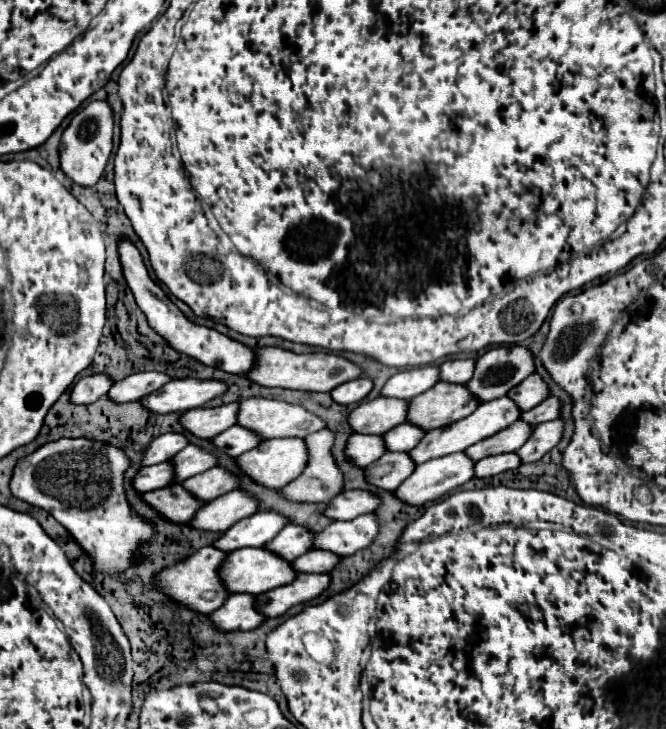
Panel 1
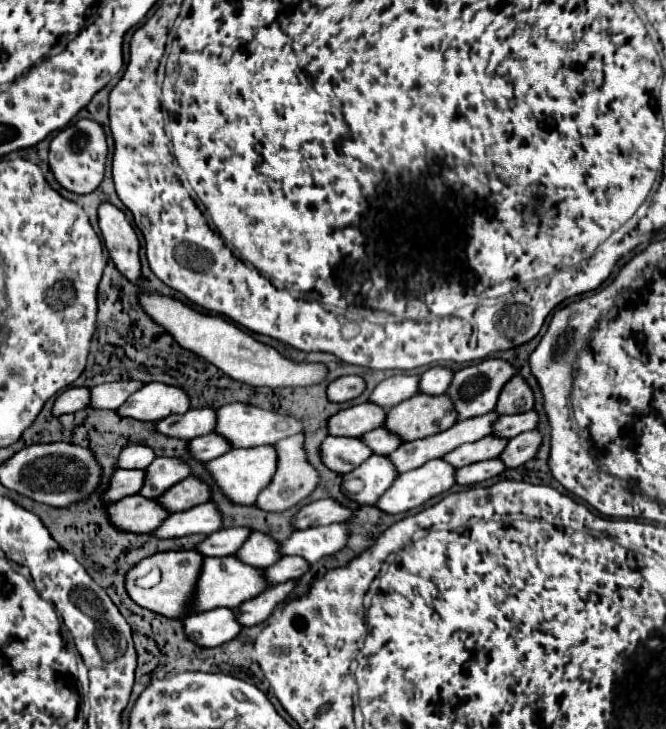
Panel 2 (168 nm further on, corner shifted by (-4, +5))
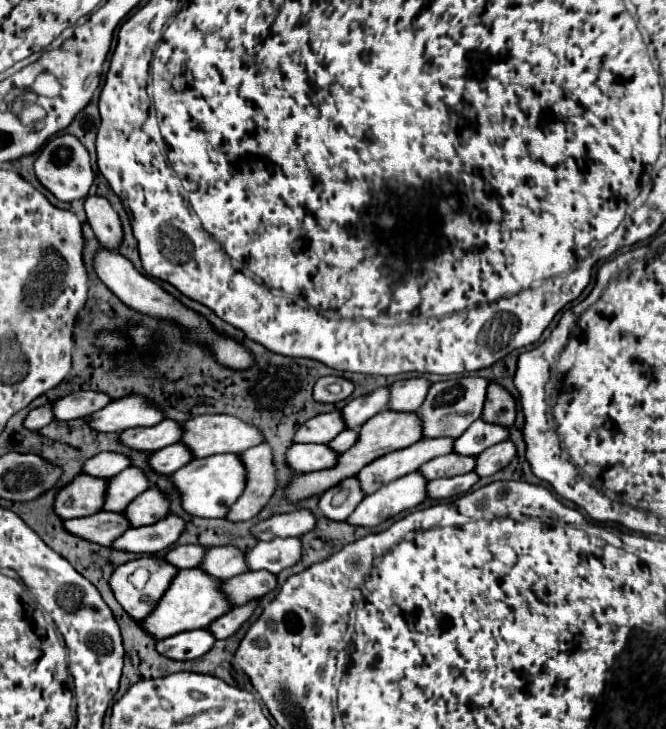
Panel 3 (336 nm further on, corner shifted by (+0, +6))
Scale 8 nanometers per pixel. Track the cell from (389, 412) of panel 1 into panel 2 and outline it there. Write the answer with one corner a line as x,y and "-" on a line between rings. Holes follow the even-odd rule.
368,401
338,411
334,417
330,417
328,429
330,435
360,437
376,427
382,427
384,423
386,423
386,409

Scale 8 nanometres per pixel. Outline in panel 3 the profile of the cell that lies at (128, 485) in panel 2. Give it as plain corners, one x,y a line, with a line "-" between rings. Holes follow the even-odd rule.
78,474
70,484
58,490
52,506
54,514
62,520
96,514
100,510
100,502
104,502
104,486
106,480

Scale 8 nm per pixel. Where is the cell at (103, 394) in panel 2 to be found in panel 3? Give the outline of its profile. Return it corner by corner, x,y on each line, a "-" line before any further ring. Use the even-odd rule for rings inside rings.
74,392
74,394
68,394
60,400
56,400
52,404
52,414
54,414
54,420
76,420
76,418
84,418
100,408
104,408
106,404
110,402
110,398
102,392

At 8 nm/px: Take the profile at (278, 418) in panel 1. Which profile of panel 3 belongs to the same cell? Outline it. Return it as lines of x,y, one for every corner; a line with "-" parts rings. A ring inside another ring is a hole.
204,414
204,416
196,416
190,418
188,422
182,424
182,438
180,444
184,444
192,458
206,458
206,456
214,456
214,454
240,454
252,446
258,446
262,442
262,434
254,428
248,426
246,422
240,422
238,418
226,416
226,414

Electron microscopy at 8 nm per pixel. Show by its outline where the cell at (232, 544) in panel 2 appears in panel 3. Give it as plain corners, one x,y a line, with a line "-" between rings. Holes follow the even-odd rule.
174,546
164,556
164,560
178,570
186,570
186,568
196,568
204,558
204,552
206,552
204,546

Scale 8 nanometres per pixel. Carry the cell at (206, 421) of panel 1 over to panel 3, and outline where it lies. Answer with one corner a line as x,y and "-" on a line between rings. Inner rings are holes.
162,420
150,428
130,428
120,432
118,440
136,452
156,452
180,440
180,426
-
176,436
176,438
174,438

